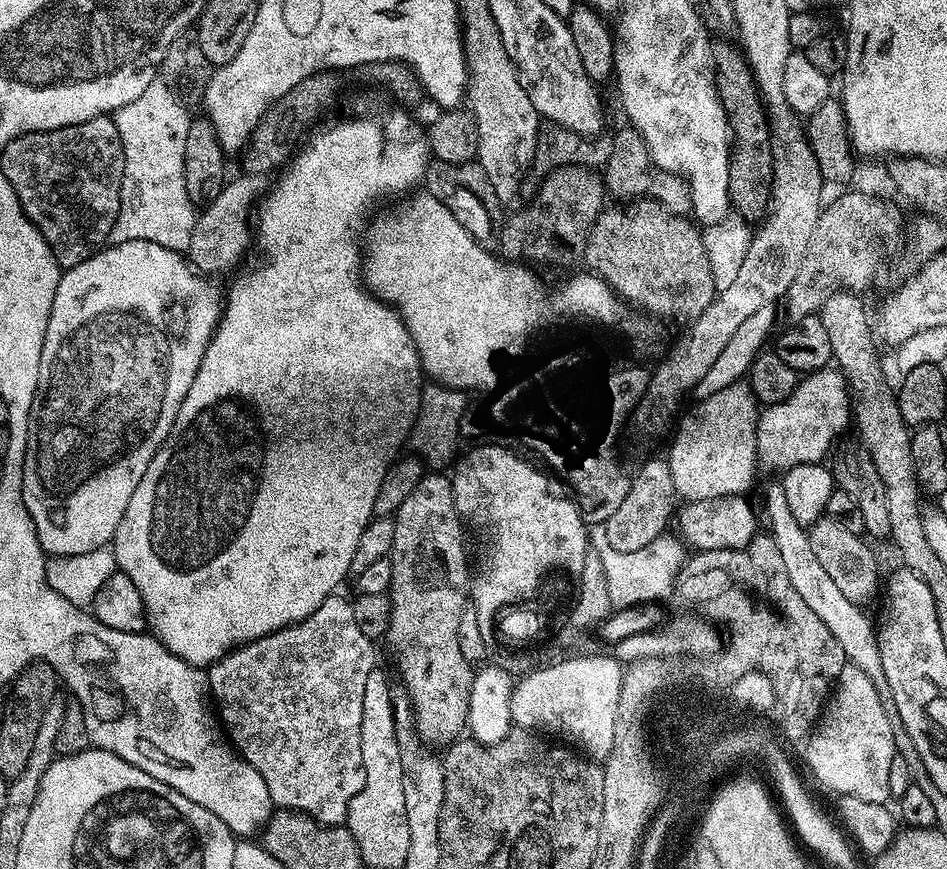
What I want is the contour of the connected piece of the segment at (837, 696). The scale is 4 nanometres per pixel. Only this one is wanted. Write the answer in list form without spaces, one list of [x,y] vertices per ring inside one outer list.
[[[845,663],[804,746],[804,760],[822,787],[840,796],[889,803],[890,762],[898,753],[878,690],[858,666]]]

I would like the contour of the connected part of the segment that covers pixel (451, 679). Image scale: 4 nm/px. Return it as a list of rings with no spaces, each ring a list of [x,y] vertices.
[[[429,471],[420,479],[418,486],[414,486],[414,491],[404,499],[402,506],[398,506],[394,517],[396,525],[390,553],[394,566],[390,589],[392,609],[386,637],[387,643],[392,643],[396,668],[408,691],[406,699],[412,705],[416,734],[429,746],[447,746],[465,731],[474,675],[473,661],[467,660],[462,650],[458,650],[458,618],[462,618],[464,609],[470,604],[470,556],[469,553],[468,556],[464,553],[465,529],[454,506],[451,479],[440,472],[443,471]]]

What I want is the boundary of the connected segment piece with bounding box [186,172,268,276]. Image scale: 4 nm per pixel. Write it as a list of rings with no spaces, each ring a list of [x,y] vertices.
[[[239,173],[234,180],[229,179],[217,198],[205,205],[196,217],[194,233],[191,234],[190,242],[186,249],[189,263],[197,272],[204,276],[215,276],[237,264],[248,244],[250,246],[250,215],[259,201],[259,198],[267,191],[268,181],[263,173]]]

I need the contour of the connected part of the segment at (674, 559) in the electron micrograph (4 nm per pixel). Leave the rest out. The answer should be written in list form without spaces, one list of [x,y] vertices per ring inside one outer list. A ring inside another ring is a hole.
[[[663,534],[642,550],[615,552],[613,548],[603,549],[602,565],[605,566],[606,586],[613,609],[659,601],[667,592],[669,595],[673,591],[676,575],[686,559],[686,548],[675,535],[672,536]]]

